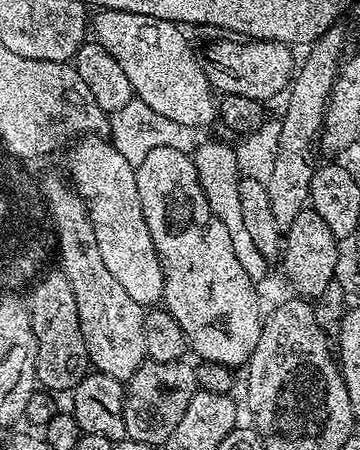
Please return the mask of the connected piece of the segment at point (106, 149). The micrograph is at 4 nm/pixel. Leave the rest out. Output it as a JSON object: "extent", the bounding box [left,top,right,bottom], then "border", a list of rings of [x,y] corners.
{"extent":[64,135,164,307],"border":[[[94,135],[79,138],[67,153],[68,158],[64,161],[68,168],[66,177],[84,201],[94,243],[106,271],[114,275],[114,280],[122,286],[126,295],[130,295],[130,299],[134,299],[134,303],[145,307],[155,306],[164,293],[164,276],[152,247],[146,221],[142,219],[133,162],[122,156],[112,146],[111,140]]]}

